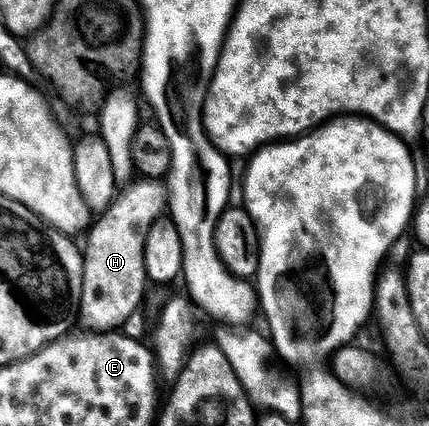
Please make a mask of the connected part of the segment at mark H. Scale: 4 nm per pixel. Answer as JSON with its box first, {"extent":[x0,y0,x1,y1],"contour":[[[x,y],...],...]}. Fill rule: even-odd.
{"extent":[79,181,169,333],"contour":[[[135,181],[123,195],[116,198],[106,213],[94,220],[86,236],[87,247],[83,251],[83,292],[79,302],[79,319],[91,333],[115,333],[126,328],[134,315],[140,314],[139,306],[147,295],[149,280],[145,269],[145,241],[148,229],[162,218],[169,207],[169,191],[159,181]]]}

